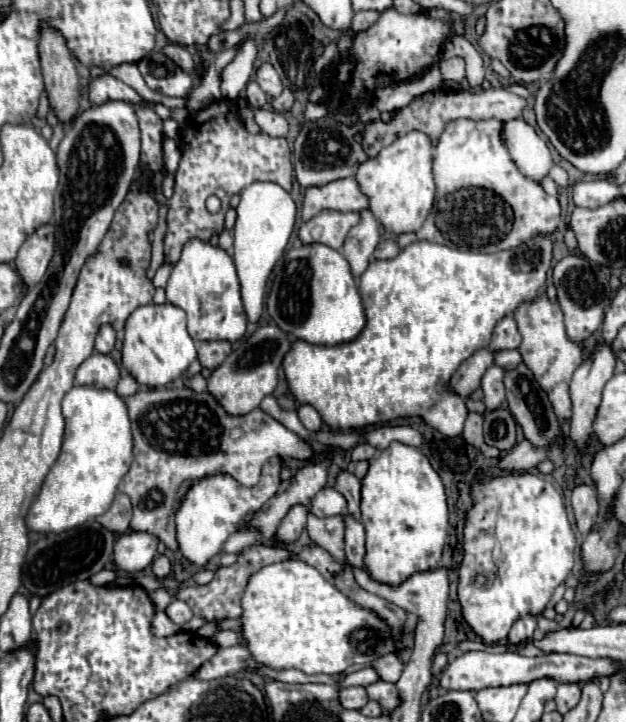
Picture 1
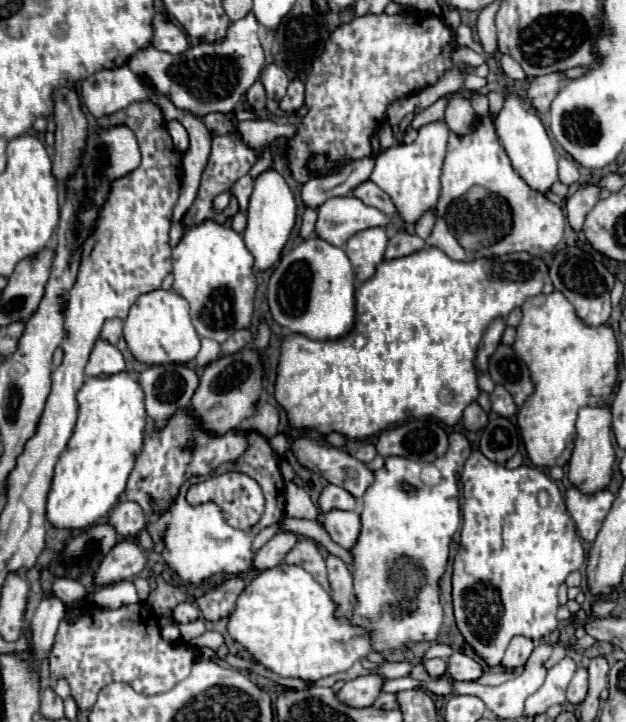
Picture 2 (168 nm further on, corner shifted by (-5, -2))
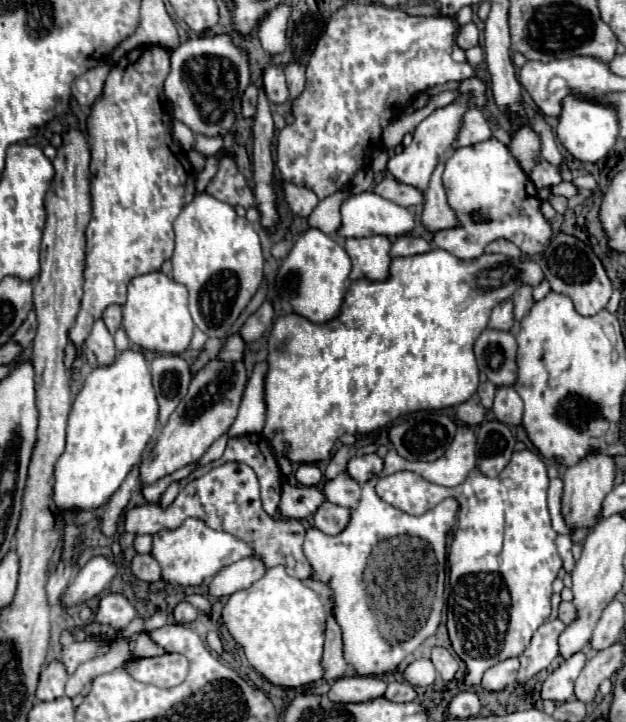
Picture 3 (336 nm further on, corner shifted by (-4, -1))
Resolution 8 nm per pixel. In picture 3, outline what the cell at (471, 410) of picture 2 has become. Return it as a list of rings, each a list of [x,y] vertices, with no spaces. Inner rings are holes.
[[[472,395],[472,399],[458,405],[456,407],[456,417],[466,425],[478,425],[484,419],[484,407],[480,403],[480,397]]]

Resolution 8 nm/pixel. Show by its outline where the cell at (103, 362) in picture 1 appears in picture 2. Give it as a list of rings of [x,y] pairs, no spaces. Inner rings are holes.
[[[97,340],[85,366],[85,376],[111,376],[123,370],[125,370],[125,360],[121,352],[113,344]]]

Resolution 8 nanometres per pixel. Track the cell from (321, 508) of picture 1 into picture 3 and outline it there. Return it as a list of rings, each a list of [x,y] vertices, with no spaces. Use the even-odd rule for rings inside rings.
[[[342,471],[336,479],[326,481],[322,491],[330,503],[336,503],[348,509],[354,509],[360,501],[360,485],[356,483],[356,479],[348,475],[348,471]]]

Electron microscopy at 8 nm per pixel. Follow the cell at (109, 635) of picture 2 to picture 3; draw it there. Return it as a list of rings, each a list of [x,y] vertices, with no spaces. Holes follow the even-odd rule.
[[[166,653],[162,657],[142,657],[126,663],[130,675],[142,683],[156,687],[176,687],[188,675],[188,659],[180,653]]]

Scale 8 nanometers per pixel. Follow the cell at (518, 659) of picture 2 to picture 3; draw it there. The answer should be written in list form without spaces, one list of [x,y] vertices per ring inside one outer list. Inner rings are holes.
[[[506,659],[494,667],[490,667],[482,677],[482,689],[486,691],[504,691],[510,685],[514,685],[518,675],[520,661],[518,659]]]

